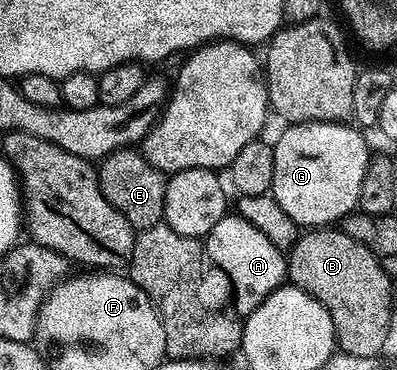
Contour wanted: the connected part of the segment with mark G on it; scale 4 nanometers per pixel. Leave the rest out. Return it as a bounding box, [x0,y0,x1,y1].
[272,122,370,228]

